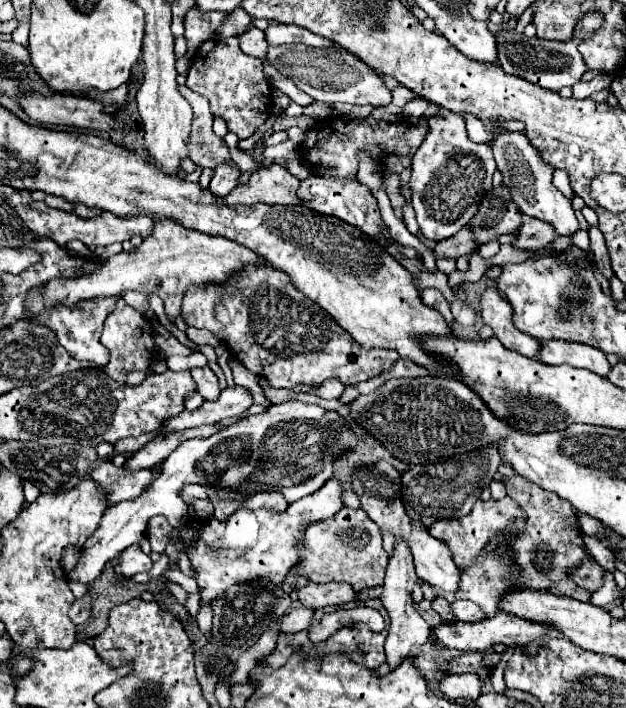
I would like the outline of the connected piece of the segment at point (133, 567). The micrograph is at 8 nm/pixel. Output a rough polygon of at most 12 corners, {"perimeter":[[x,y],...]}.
{"perimeter":[[139,545],[117,557],[115,571],[133,577],[151,571],[151,557]]}

